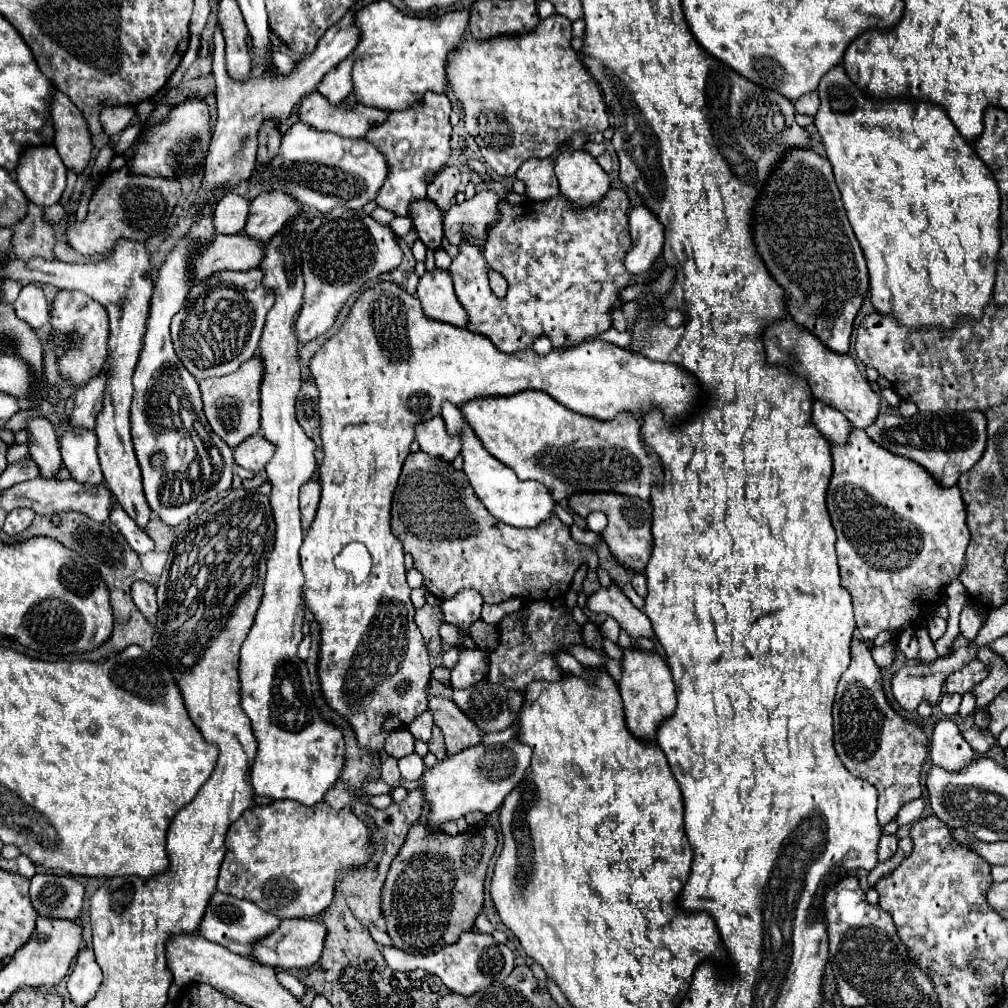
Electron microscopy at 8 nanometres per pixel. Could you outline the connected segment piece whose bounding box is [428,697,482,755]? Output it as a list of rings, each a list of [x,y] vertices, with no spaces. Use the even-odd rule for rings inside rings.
[[[430,697],[428,709],[432,711],[434,725],[444,735],[448,755],[454,755],[482,741],[482,733],[476,729],[472,721],[468,721],[468,717],[458,709],[454,701],[442,697]]]

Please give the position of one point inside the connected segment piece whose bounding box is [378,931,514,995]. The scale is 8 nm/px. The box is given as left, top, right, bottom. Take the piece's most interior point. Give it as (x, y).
(475, 961)

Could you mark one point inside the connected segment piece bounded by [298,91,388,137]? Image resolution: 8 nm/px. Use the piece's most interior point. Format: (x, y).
(315, 111)

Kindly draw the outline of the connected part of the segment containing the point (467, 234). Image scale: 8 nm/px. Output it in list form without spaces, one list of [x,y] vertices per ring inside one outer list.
[[[478,191],[470,201],[454,203],[444,211],[444,237],[452,245],[460,245],[462,239],[484,241],[484,229],[496,221],[500,197],[490,191]]]

